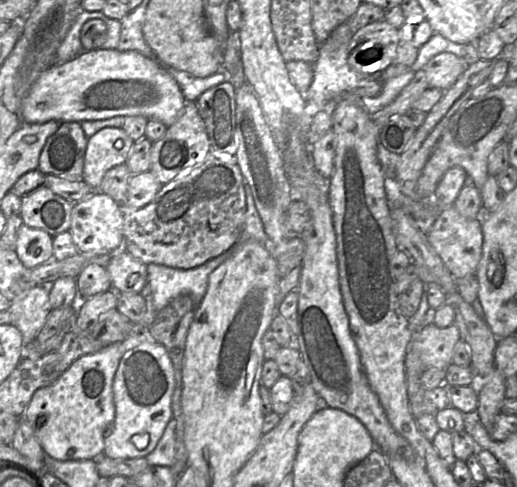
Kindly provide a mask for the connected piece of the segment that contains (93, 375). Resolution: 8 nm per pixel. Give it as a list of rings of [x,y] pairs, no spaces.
[[[147,300],[147,310],[134,331],[125,340],[115,342],[100,351],[76,359],[50,385],[36,390],[23,416],[34,432],[42,450],[59,461],[96,460],[103,456],[105,431],[115,419],[113,380],[120,359],[126,351],[147,336],[147,329],[156,316]]]

